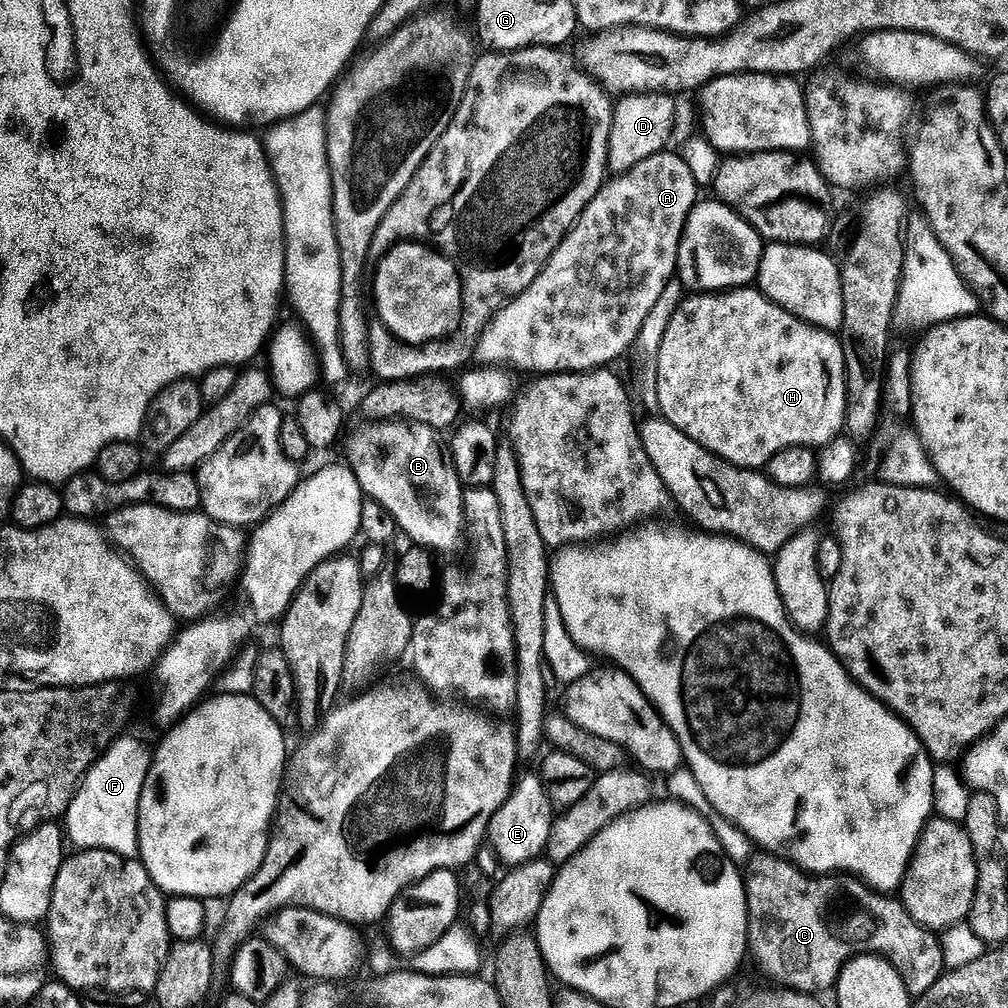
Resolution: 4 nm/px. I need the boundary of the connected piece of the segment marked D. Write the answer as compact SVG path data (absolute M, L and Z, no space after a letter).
M650 92L628 94L620 99L615 101L612 109L608 147L608 171L612 174L628 172L638 166L638 162L646 162L646 158L665 151L671 145L668 143L671 142L672 131L676 128L676 104L671 95Z

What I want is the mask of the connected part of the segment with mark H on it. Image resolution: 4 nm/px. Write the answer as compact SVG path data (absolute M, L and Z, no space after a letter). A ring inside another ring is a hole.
M759 287L733 288L727 292L711 294L692 294L684 298L677 306L677 312L670 318L665 337L662 338L661 349L655 359L656 400L660 403L659 415L670 421L682 434L694 438L694 442L701 444L706 450L718 454L726 462L736 464L739 468L753 470L767 469L770 458L790 446L823 449L825 444L835 440L844 432L846 418L846 370L844 369L844 346L839 335L823 328L816 328L812 324L800 320L790 314L782 306L769 300Z

